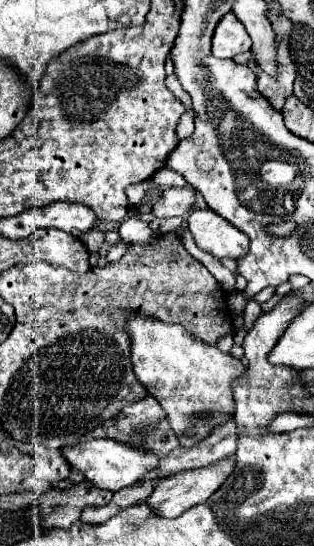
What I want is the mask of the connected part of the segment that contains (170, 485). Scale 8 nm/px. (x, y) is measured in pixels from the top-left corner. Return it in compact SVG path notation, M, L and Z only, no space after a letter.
M222 459L222 461L216 461L208 467L200 467L200 469L188 469L184 473L176 473L172 477L166 477L162 479L154 493L148 497L146 505L156 509L160 515L164 517L178 517L182 515L186 509L190 509L192 505L198 505L198 503L206 503L206 499L210 495L214 495L222 483L228 479L228 475L232 475L232 471L236 469L236 461L234 459Z

